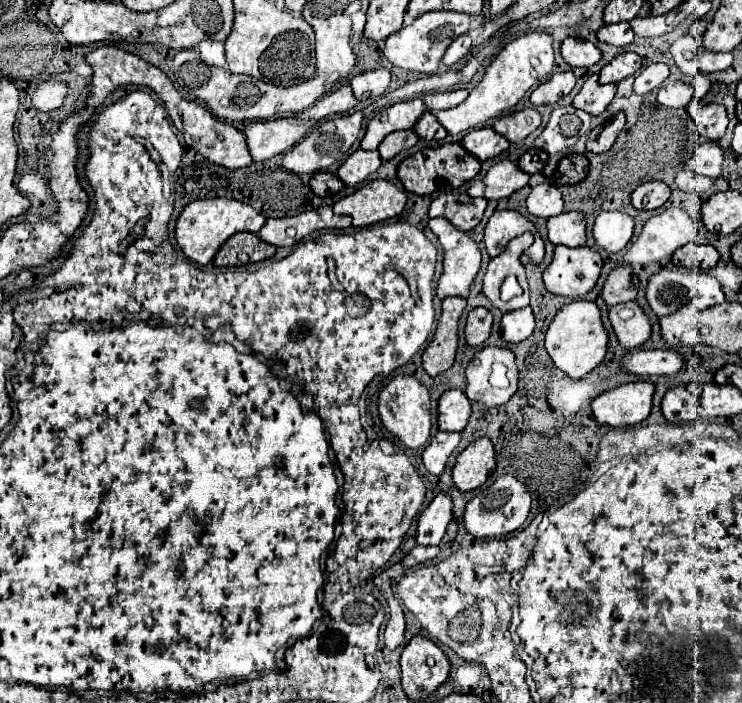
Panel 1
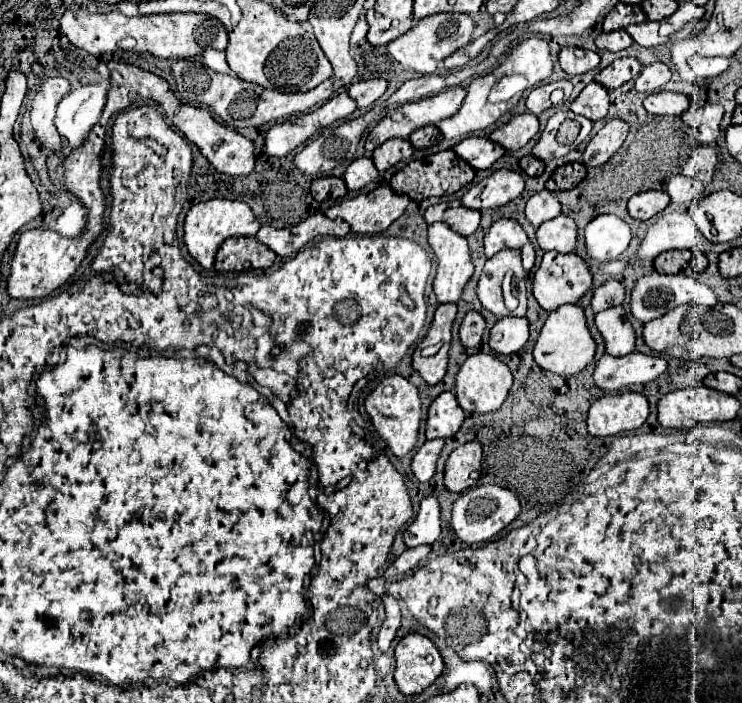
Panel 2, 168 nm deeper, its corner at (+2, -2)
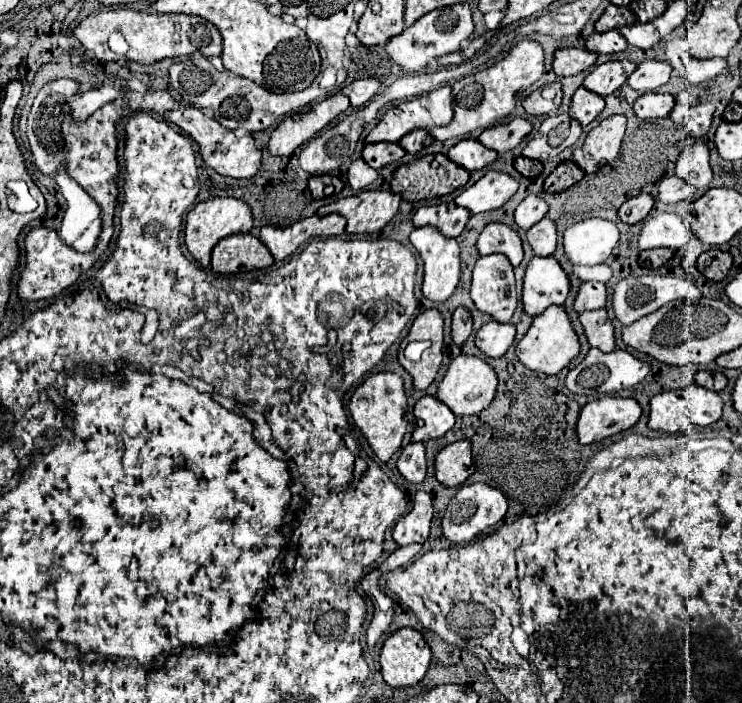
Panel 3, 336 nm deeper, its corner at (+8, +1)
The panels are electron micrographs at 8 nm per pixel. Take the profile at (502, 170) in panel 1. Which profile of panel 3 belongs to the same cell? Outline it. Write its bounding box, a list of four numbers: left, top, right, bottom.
[455,171,519,213]

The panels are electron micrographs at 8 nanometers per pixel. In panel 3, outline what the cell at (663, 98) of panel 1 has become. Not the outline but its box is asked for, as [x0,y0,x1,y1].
[633,93,675,119]

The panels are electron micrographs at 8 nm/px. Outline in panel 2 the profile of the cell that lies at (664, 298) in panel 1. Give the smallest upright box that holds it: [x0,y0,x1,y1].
[631,272,717,324]

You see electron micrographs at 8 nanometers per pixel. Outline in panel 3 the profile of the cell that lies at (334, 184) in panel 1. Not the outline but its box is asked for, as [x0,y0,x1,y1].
[309,175,343,199]

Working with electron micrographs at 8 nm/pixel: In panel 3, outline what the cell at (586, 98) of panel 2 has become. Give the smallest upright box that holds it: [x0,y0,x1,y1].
[569,87,605,127]

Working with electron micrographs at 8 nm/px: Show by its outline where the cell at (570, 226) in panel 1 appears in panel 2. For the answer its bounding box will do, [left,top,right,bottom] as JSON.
[537,214,577,254]

